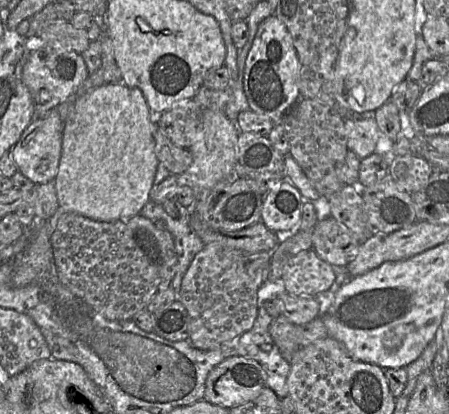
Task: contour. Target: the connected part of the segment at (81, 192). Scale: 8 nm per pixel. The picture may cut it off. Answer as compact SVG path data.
M122 82L104 84L77 98L72 103L71 110L64 121L62 153L58 172L54 179L60 212L72 212L101 222L127 221L139 215L145 204L150 201L150 193L159 164L155 153L155 123L157 123L157 119L158 116L151 112L142 91L136 87L128 87Z

